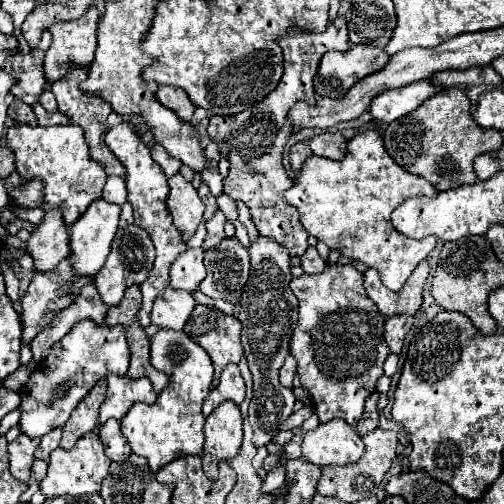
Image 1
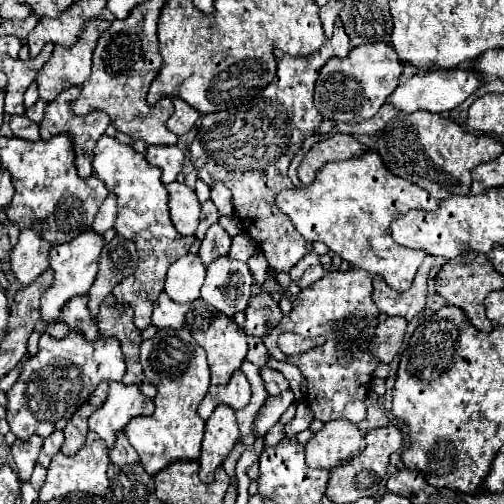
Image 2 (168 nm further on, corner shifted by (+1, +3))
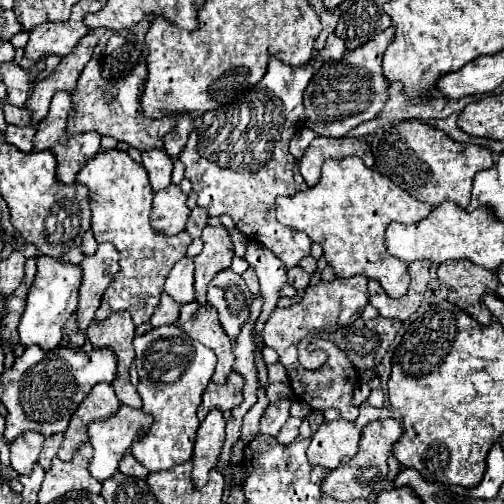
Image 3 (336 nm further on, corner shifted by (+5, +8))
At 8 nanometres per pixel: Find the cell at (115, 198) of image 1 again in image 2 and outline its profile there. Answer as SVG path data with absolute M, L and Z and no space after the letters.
M108 193L108 197L104 199L104 203L100 205L98 215L96 215L94 223L92 223L92 229L94 229L96 233L104 233L104 231L108 231L108 229L114 225L116 215L118 215L116 199L118 199L118 197L116 197L114 193Z

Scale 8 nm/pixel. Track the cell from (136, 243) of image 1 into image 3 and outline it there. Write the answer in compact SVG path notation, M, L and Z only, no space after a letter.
M98 244L96 256L82 260L80 264L82 284L80 284L78 308L74 312L80 330L86 330L88 324L92 322L104 290L118 272L118 258L120 254L116 252L114 244Z

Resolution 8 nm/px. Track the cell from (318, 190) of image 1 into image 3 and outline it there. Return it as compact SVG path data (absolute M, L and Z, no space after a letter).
M360 158L326 160L322 166L322 178L316 186L296 192L294 196L276 198L278 222L308 234L312 242L320 244L336 278L362 274L378 280L388 296L402 296L402 292L408 290L408 266L388 256L384 248L386 226L390 222L414 224L426 218L430 212L430 204L412 200L412 196L396 188L392 180L380 176L376 170L366 168Z

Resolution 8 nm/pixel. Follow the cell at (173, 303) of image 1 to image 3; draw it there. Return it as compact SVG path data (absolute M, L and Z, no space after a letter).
M162 294L160 304L156 306L156 310L150 318L150 324L154 328L164 326L164 324L174 324L178 320L178 312L180 312L180 304L176 300L172 300L168 294Z

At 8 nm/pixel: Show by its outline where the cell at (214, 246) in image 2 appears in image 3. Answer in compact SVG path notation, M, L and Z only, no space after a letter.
M206 226L202 230L202 242L204 248L202 252L194 258L196 264L196 282L194 282L194 292L196 292L196 302L200 306L206 306L206 288L208 280L212 280L218 272L228 270L234 258L234 244L226 228L218 226Z

